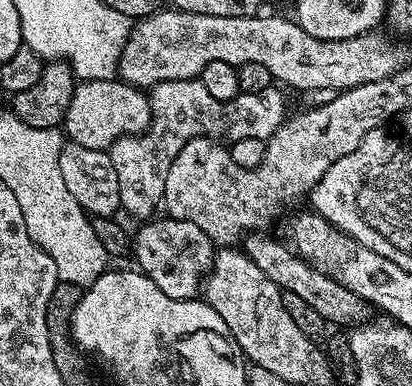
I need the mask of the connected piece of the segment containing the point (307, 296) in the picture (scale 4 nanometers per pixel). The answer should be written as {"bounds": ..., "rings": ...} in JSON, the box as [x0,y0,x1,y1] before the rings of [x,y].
{"bounds":[242,235,374,327],"rings":[[[252,235],[243,242],[242,252],[248,256],[251,261],[258,263],[262,275],[266,275],[282,291],[290,291],[294,295],[299,295],[326,323],[332,321],[336,325],[348,325],[355,327],[363,325],[374,317],[374,310],[366,299],[354,295],[342,283],[338,283],[332,277],[327,277],[320,269],[315,269],[308,261],[303,261],[287,244],[280,241],[274,241],[264,237],[266,235]]]}

